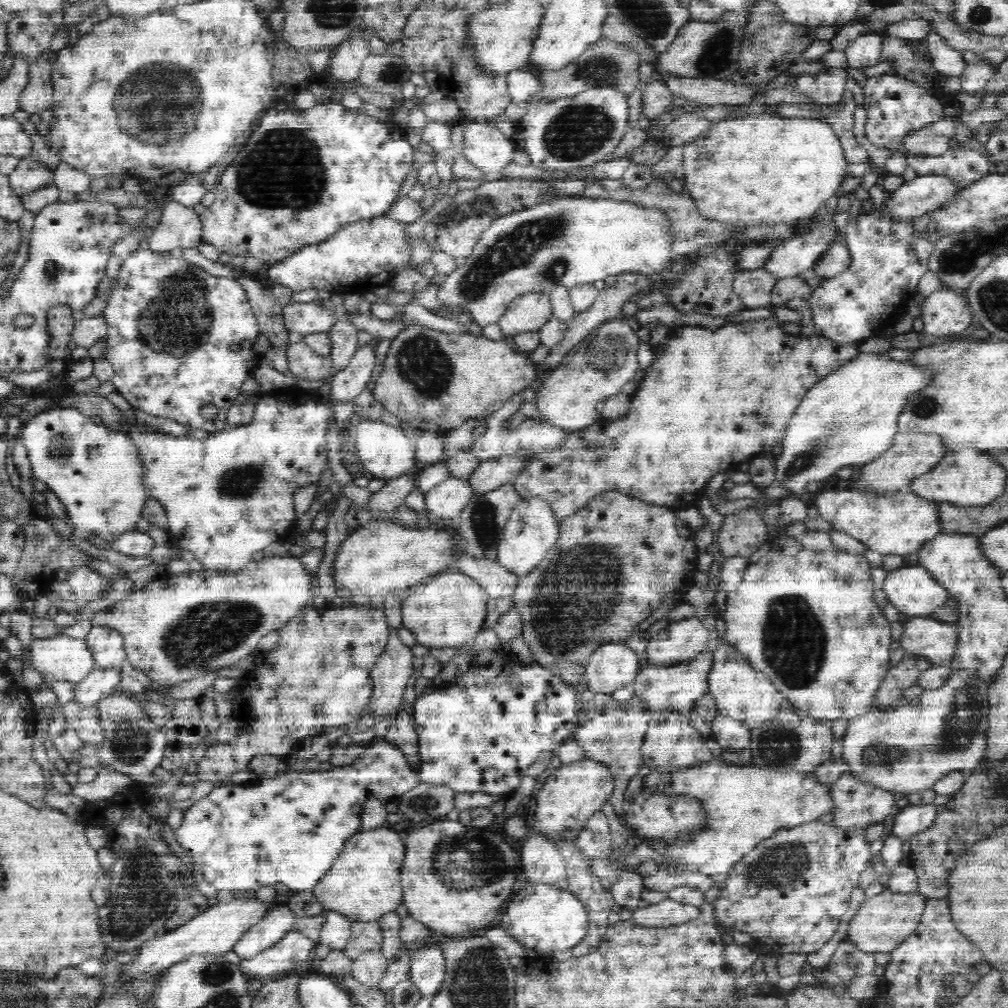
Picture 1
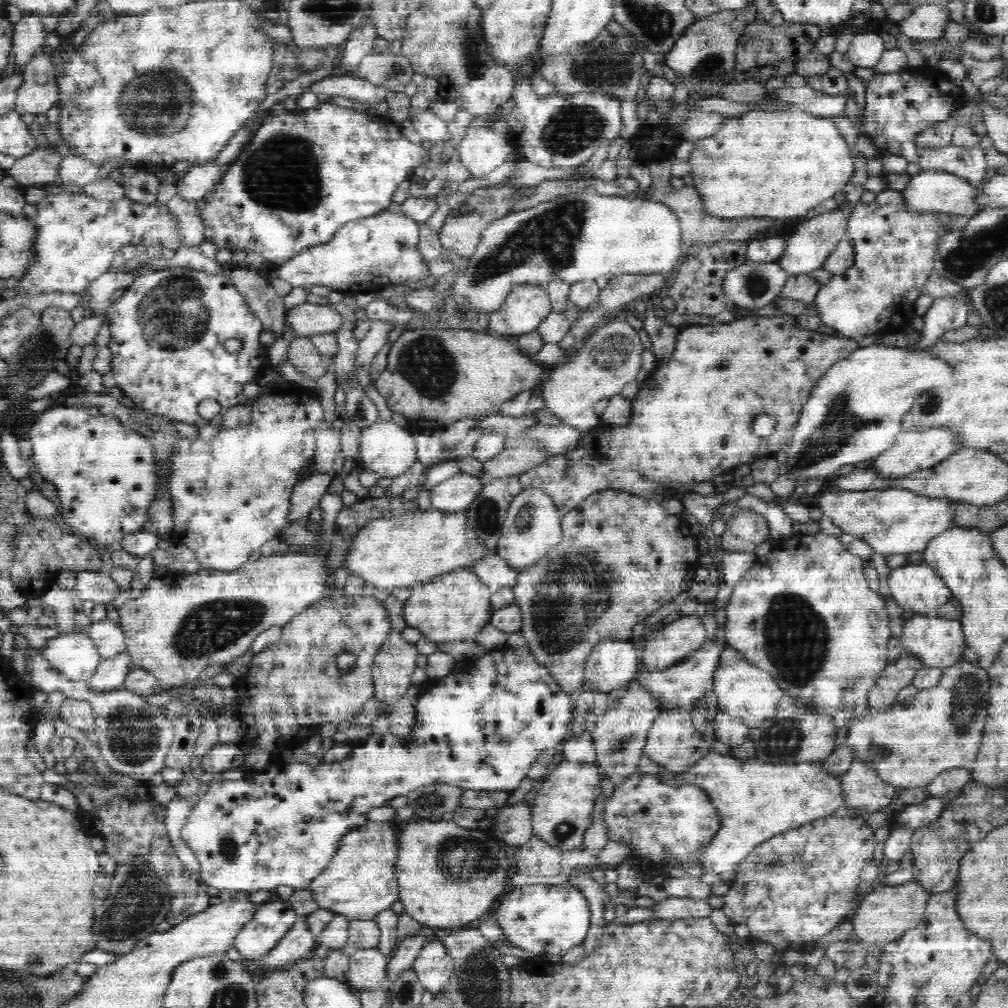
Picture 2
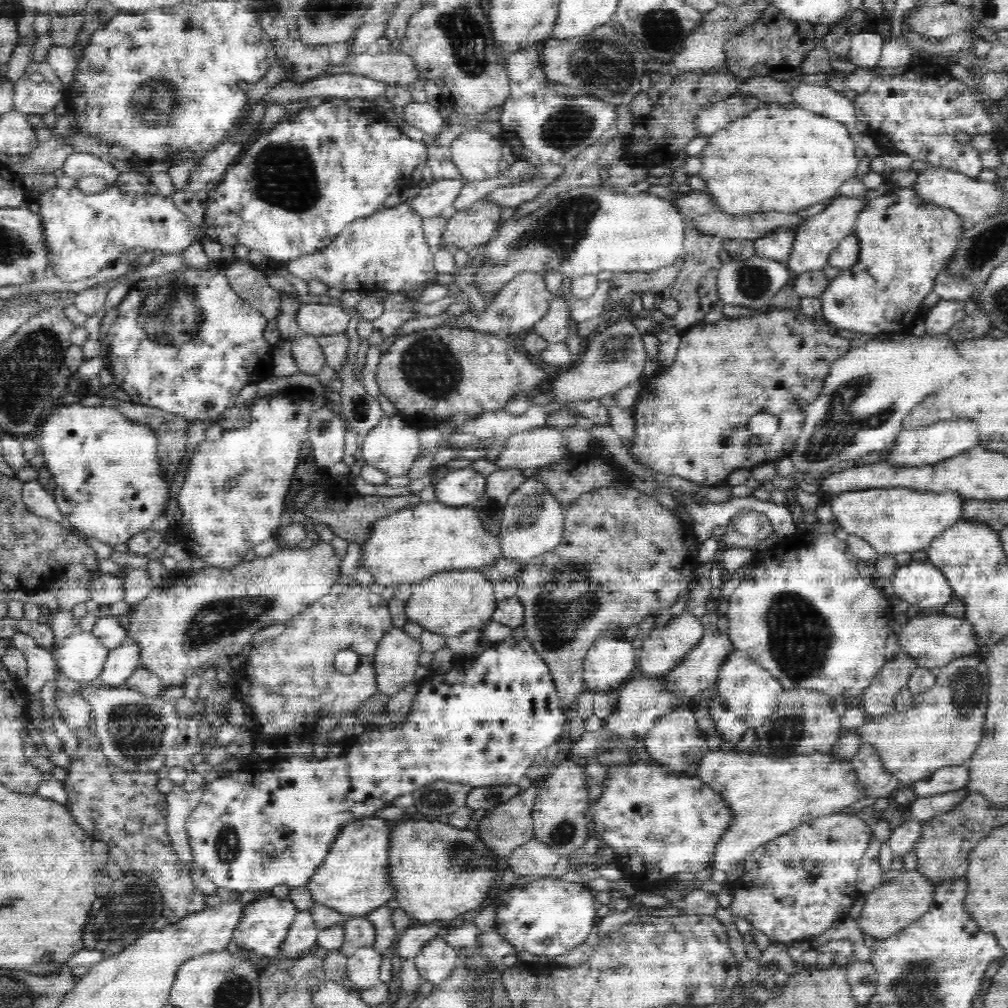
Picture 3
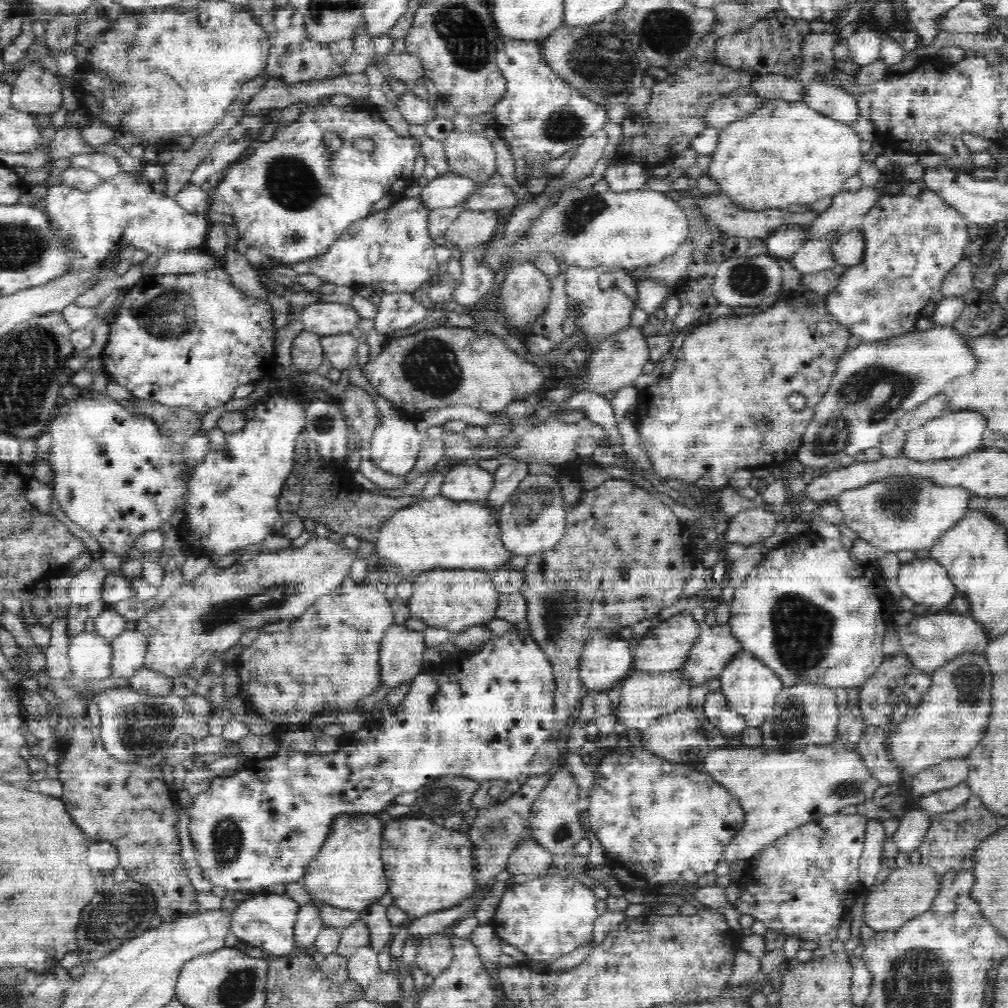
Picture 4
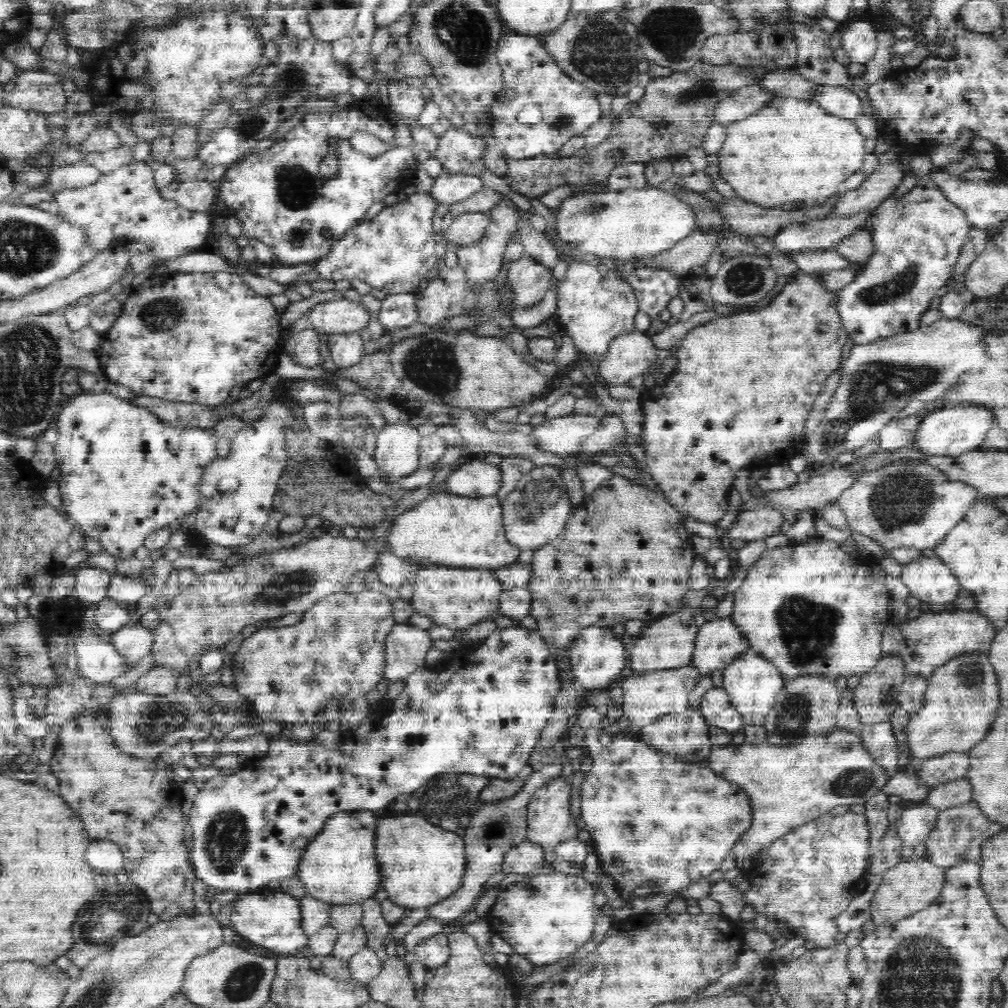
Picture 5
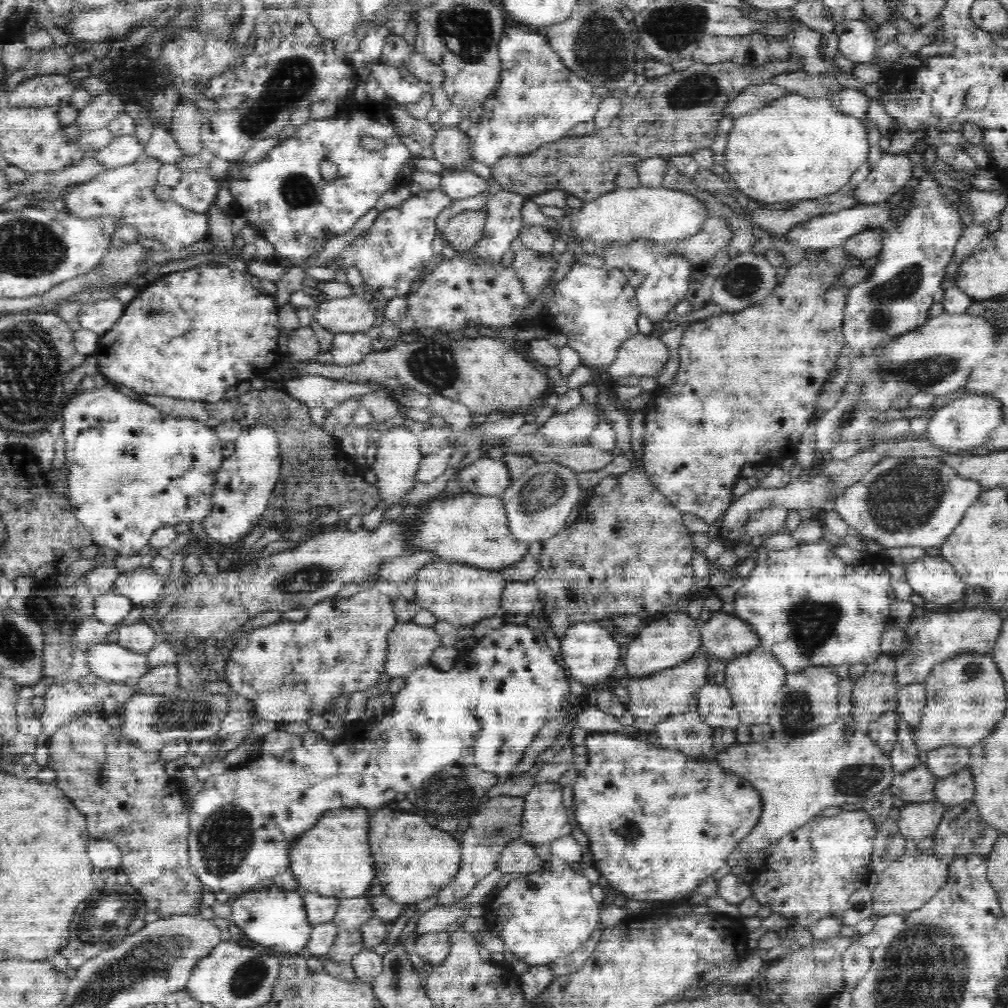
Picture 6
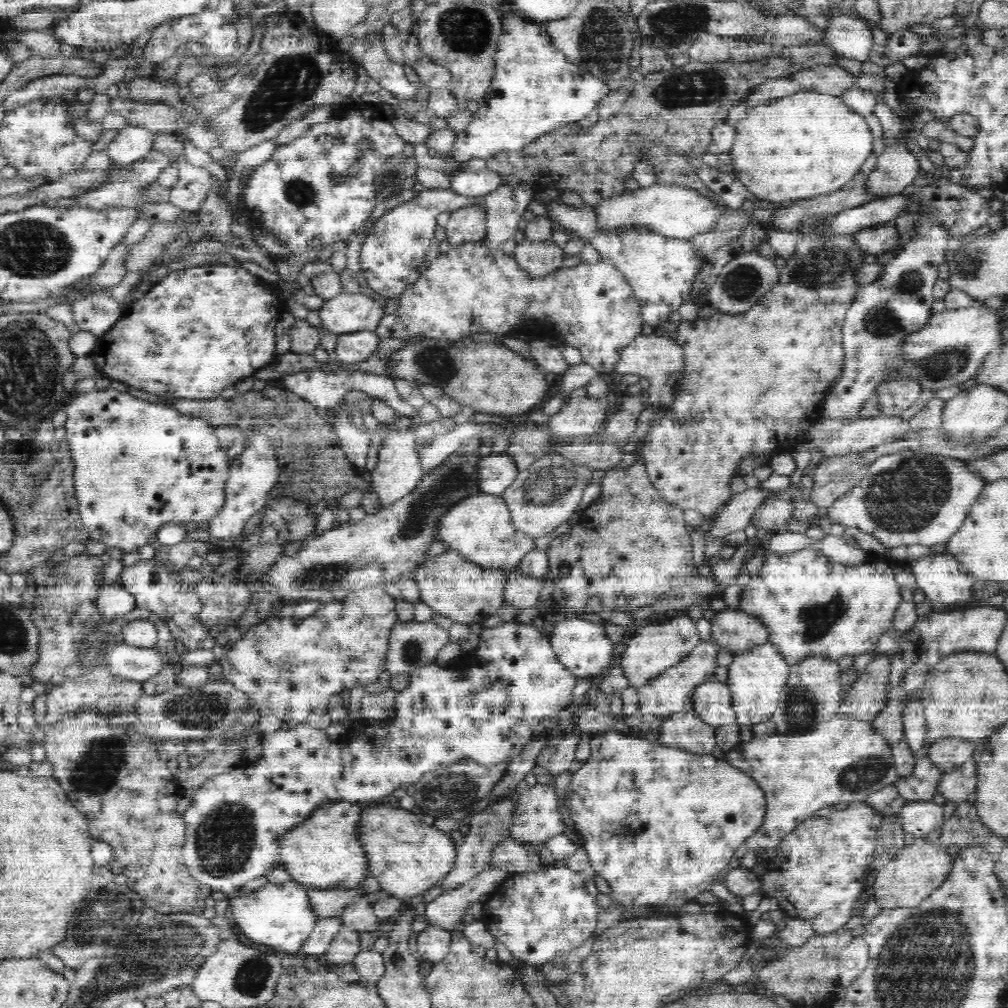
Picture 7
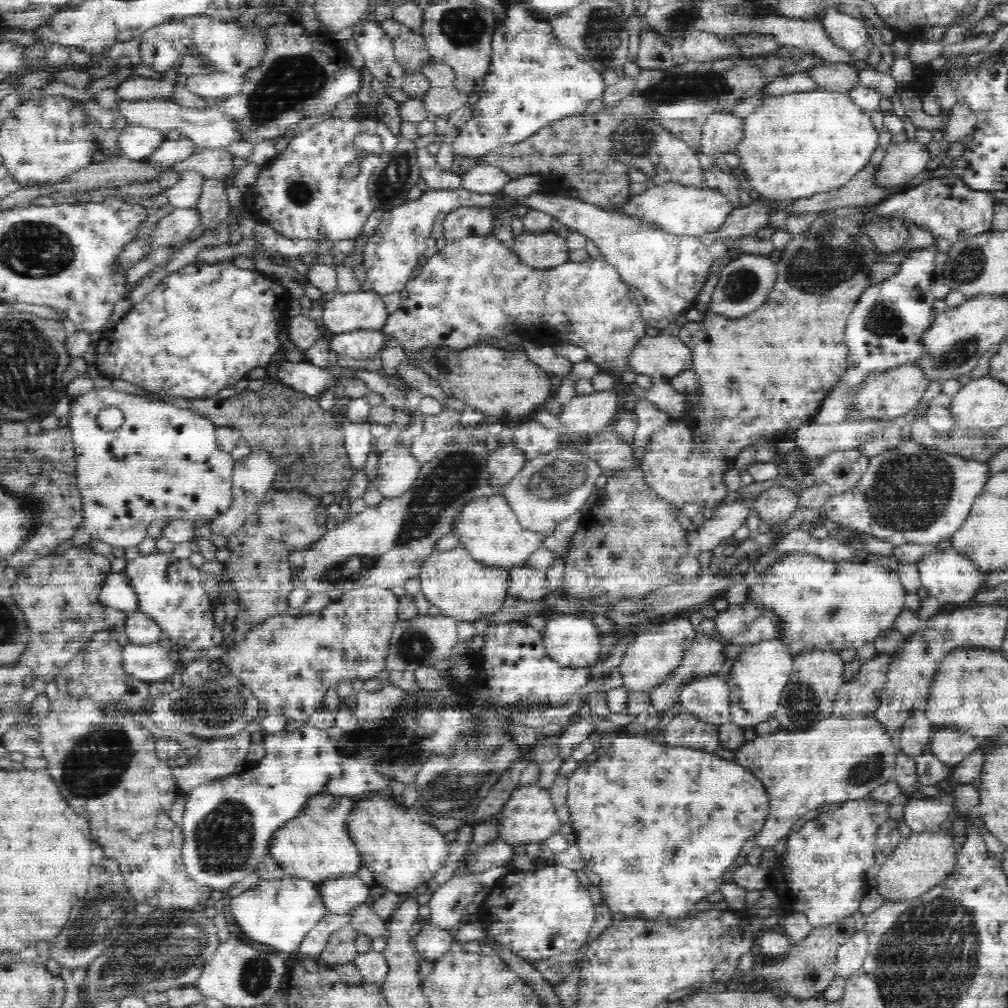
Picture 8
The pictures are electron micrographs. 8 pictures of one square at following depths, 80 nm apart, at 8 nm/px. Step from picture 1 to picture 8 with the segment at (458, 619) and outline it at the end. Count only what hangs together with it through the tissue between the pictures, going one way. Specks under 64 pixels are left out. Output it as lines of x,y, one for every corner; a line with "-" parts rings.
456,546
451,550
436,550
425,559
419,575
421,587
430,604
440,609
444,615
455,615
460,621
475,621
495,614
502,608
509,595
510,574
508,567
488,566
472,557
472,552
464,546

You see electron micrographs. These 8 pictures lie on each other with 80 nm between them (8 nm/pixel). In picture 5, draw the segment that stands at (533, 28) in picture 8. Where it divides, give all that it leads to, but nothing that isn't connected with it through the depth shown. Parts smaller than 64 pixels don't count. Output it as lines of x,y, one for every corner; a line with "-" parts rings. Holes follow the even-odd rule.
513,30
506,31
500,39
497,52
498,63
500,64
503,77
502,91
497,95
495,102
490,104
485,115
486,122
490,124
488,134
476,137
482,139
484,148
480,159
486,169
491,170
497,176
504,171
504,158
530,158
538,154
546,154
552,150
561,148
571,137
586,133
592,124
601,118
600,104
598,103
598,91
580,86
578,81
568,76
558,63
556,57
548,51
544,45
543,36
534,34
522,34
-
530,108
536,108
540,114
540,122
536,124
524,124
520,120
526,120
526,116
518,118
522,112
532,112

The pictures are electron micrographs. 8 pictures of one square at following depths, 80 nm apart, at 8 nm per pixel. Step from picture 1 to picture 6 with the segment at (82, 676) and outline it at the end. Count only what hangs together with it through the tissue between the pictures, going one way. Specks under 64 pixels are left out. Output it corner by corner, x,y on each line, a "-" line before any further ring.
100,642
87,651
87,661
91,674
98,675
106,680
116,682
138,682
140,678
147,677
154,668
150,666
148,651
130,650
124,644

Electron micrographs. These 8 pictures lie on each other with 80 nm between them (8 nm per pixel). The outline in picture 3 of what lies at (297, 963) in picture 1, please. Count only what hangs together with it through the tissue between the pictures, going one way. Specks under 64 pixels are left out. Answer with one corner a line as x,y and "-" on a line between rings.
311,909
298,911
292,926
290,926
287,941
284,943
281,954
284,957
296,957
303,950
313,949
318,940
316,921
312,916

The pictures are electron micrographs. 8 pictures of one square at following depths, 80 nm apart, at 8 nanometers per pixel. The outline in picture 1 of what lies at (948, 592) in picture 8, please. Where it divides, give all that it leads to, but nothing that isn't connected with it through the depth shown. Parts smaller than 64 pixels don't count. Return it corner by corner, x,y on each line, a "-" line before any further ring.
921,565
889,571
883,591
900,613
910,617
932,616
950,600
948,590

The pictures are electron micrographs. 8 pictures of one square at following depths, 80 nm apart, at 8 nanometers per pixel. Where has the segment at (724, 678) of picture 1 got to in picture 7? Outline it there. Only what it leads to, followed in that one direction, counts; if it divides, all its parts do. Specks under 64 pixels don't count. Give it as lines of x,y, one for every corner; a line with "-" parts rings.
770,641
735,654
729,665
727,685
732,695
732,708
738,724
760,724
778,708
781,692
790,678
792,665
788,665
775,644

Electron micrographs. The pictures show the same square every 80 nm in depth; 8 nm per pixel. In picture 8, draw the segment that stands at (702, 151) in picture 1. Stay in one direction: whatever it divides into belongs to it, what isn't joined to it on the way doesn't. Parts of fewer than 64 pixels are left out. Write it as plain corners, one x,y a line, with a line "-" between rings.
817,89
766,97
763,105
748,115
744,140
736,152
743,163
742,174
750,180
756,193
778,201
796,201
843,186
870,163
874,150
878,148
880,136
871,115
871,112
862,110
848,92

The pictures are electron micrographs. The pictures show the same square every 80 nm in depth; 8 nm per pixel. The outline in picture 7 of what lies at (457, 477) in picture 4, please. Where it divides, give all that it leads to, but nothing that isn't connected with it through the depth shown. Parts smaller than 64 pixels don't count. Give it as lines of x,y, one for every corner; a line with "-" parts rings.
507,450
491,453
481,460
479,466
481,490
484,493
502,495
519,473
518,462

